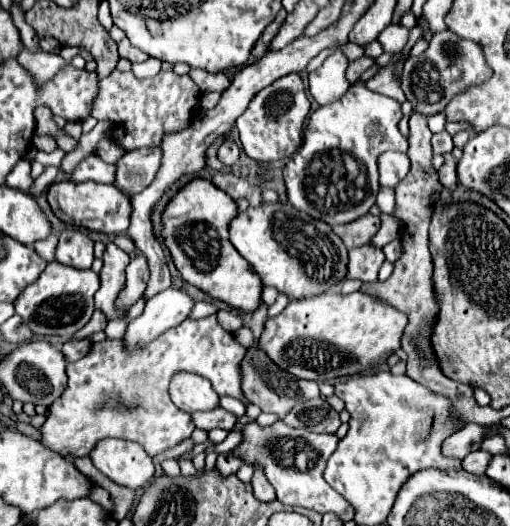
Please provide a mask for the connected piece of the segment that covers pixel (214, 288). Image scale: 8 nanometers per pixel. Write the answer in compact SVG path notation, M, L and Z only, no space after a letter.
M193 179L185 185L163 211L163 239L167 249L173 255L175 267L181 277L207 293L213 299L219 299L233 309L251 313L261 305L261 279L255 269L233 249L229 241L229 221L239 213L237 203L217 189L211 181Z

